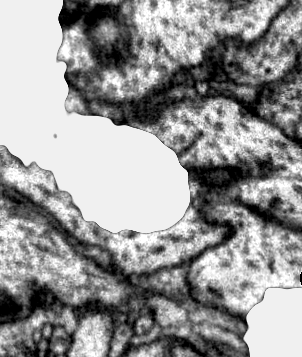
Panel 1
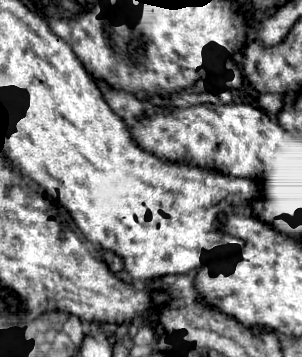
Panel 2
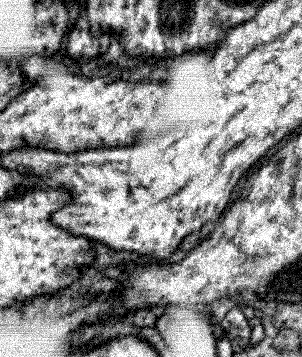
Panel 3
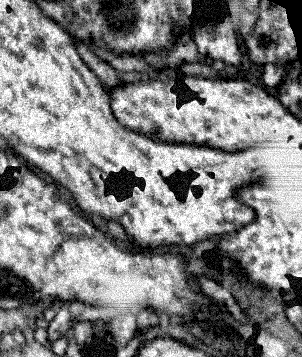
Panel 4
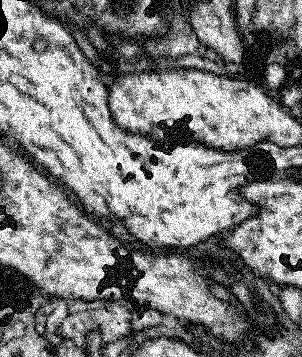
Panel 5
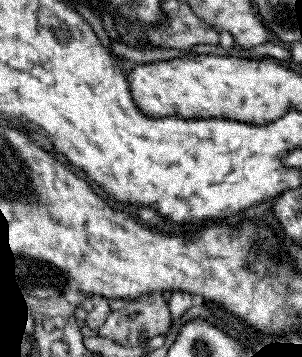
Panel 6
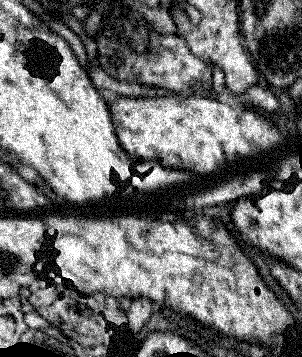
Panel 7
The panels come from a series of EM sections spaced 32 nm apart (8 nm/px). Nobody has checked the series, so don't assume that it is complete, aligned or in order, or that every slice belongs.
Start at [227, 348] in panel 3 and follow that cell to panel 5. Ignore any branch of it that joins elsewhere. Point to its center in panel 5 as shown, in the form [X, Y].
[68, 353]

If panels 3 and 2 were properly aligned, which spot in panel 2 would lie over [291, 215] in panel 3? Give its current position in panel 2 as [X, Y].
[5, 239]

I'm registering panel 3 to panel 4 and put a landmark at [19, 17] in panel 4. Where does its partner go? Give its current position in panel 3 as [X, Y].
[279, 19]

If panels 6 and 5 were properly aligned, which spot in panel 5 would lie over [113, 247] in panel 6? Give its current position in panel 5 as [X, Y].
[82, 254]

